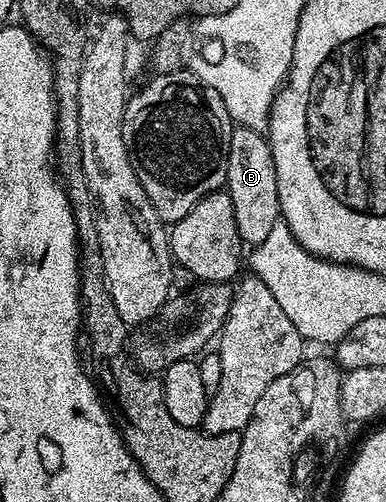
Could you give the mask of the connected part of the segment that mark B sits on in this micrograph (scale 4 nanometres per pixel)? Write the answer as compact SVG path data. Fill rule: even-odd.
M236 126L231 135L228 153L228 179L226 192L232 201L235 212L235 225L239 228L242 242L249 247L259 246L271 235L273 227L280 222L280 205L278 203L278 176L275 175L274 157L271 155L268 138L257 132L252 126Z

